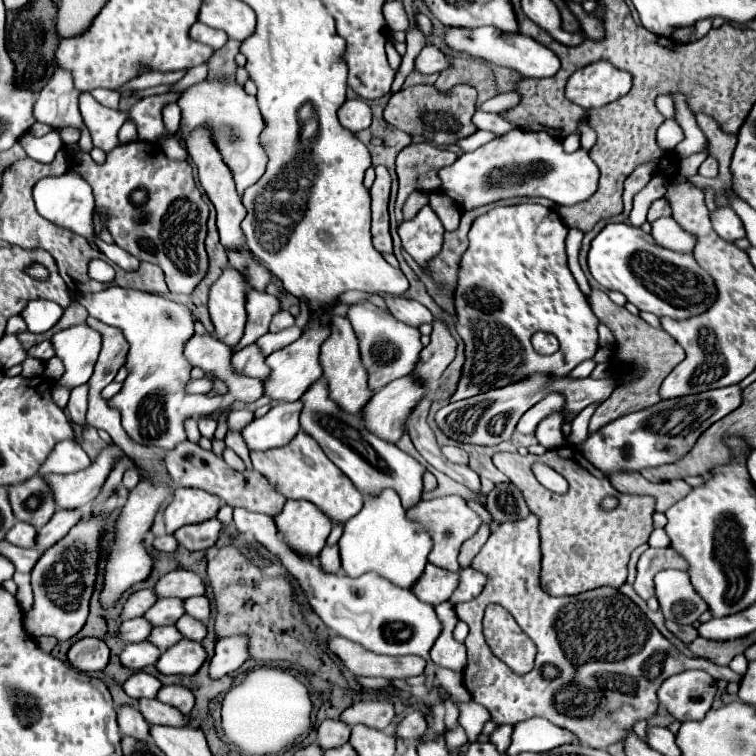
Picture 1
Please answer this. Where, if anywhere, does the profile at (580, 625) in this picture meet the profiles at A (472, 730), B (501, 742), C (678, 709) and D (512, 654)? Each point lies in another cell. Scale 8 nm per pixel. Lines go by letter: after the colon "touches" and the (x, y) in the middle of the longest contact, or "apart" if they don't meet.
A: touches (483, 706)
B: touches (506, 723)
C: touches (681, 672)
D: touches (521, 630)

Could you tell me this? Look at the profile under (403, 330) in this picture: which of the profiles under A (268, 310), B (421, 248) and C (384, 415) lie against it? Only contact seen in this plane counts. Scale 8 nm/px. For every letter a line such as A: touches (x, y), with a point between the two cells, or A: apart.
A: apart
B: apart
C: touches (391, 381)

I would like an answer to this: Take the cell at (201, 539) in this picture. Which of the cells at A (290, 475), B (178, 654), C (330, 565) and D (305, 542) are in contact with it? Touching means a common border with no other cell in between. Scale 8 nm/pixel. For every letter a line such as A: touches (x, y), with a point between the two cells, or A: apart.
A: apart
B: apart
C: apart
D: apart

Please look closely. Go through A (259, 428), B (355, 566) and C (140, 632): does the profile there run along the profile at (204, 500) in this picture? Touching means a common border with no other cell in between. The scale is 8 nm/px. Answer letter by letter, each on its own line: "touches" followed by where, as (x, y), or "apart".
A: apart
B: apart
C: apart

